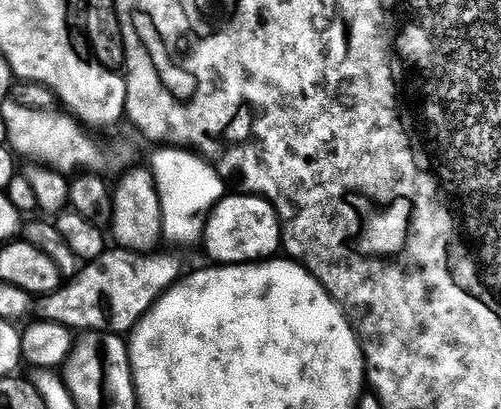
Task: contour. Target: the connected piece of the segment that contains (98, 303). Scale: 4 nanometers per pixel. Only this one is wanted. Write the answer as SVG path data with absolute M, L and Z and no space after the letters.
M115 247L101 256L89 261L83 267L77 279L63 283L52 295L45 297L40 304L40 312L52 324L63 324L64 327L77 330L79 333L111 331L115 334L129 334L154 309L154 304L168 289L173 288L183 279L182 260L174 252L127 252L124 248Z

